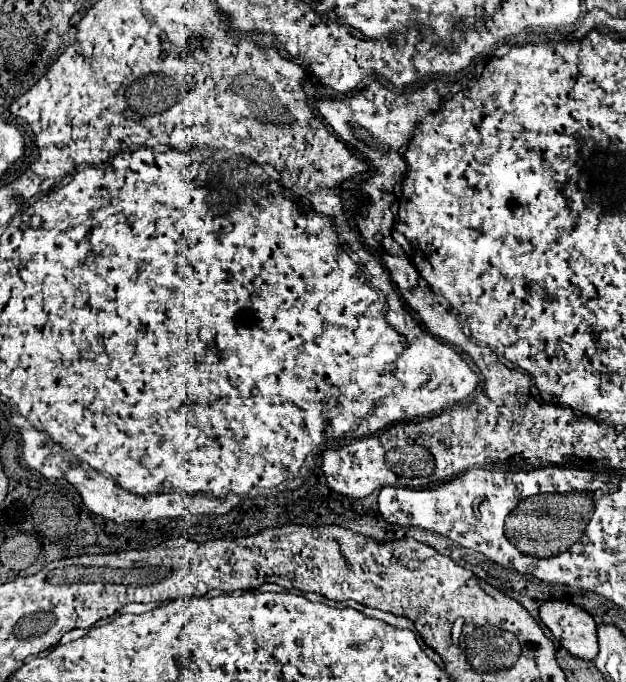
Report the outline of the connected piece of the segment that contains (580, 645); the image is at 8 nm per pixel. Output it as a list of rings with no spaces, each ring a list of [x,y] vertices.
[[[550,600],[540,606],[540,618],[572,656],[586,662],[594,660],[598,652],[596,622],[586,610],[566,600]]]

